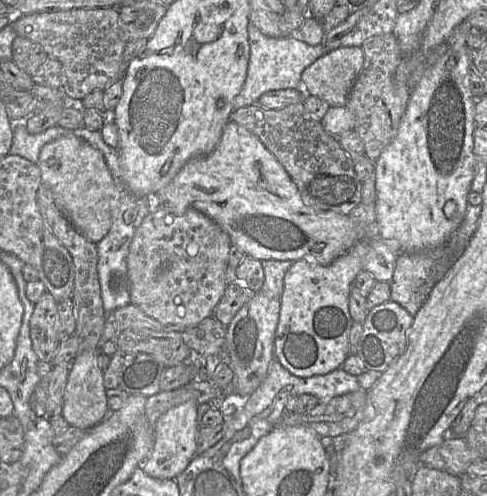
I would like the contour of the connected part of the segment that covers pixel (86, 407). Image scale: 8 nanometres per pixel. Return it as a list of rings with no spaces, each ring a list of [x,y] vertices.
[[[100,349],[78,353],[71,362],[63,396],[62,416],[70,426],[89,430],[108,414],[108,397],[104,386],[104,372],[99,366]]]

